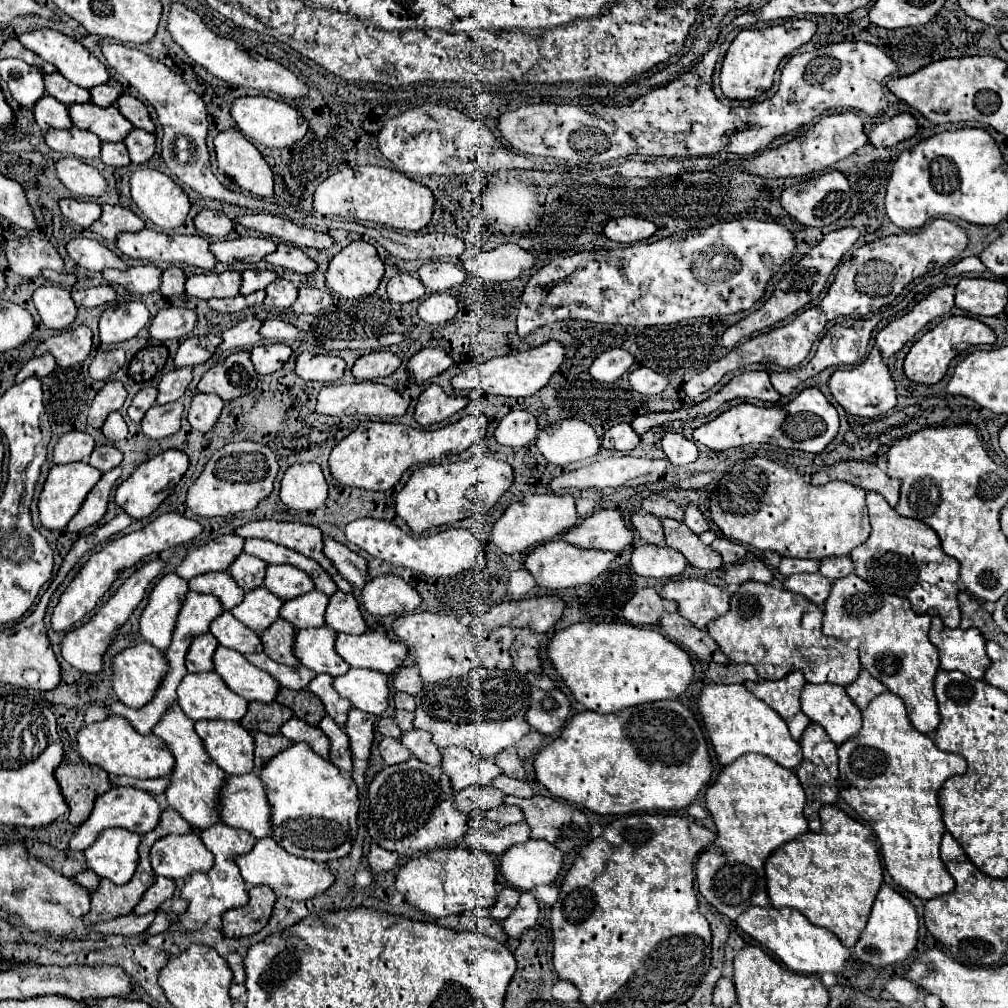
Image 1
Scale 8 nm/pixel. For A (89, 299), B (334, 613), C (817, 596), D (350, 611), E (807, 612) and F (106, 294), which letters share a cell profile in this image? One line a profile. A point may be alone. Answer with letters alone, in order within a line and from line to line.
A F
B D
C
E

